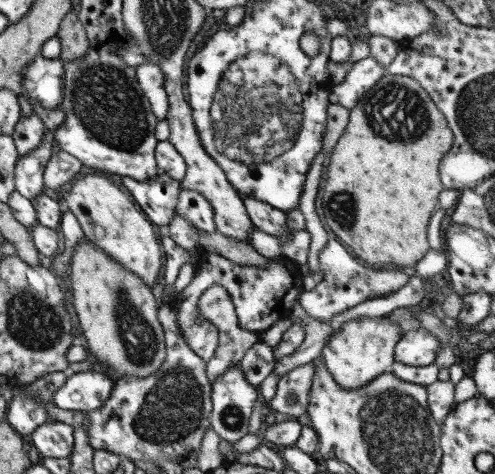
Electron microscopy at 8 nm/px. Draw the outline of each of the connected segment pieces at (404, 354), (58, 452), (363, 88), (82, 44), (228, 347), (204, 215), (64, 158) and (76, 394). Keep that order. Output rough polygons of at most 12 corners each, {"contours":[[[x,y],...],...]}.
{"contours":[[[421,328],[402,335],[393,361],[428,366],[439,345],[433,332]],[[39,425],[31,444],[47,458],[68,458],[73,428]],[[373,57],[348,68],[327,100],[351,108],[386,69]],[[75,9],[63,16],[56,36],[59,59],[73,62],[85,56],[88,38]],[[209,286],[197,317],[217,327],[206,362],[211,385],[240,363],[259,335],[239,328],[229,294]],[[181,188],[175,211],[199,234],[214,231],[213,209],[201,194]],[[60,151],[42,172],[44,188],[69,182],[84,164]],[[77,372],[53,394],[63,410],[99,408],[114,385],[100,372]]]}

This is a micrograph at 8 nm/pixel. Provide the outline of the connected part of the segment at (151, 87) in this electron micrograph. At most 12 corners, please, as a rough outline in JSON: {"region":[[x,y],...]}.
{"region":[[136,66],[135,80],[156,120],[164,120],[168,100],[159,66]]}

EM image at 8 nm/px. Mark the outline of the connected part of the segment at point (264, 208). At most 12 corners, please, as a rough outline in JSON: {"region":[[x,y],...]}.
{"region":[[249,195],[241,200],[254,228],[287,232],[283,211]]}

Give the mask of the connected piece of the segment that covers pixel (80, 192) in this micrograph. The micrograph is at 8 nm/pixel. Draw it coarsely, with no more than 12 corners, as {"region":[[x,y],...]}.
{"region":[[105,173],[65,198],[85,240],[146,288],[159,241],[129,192]]}

